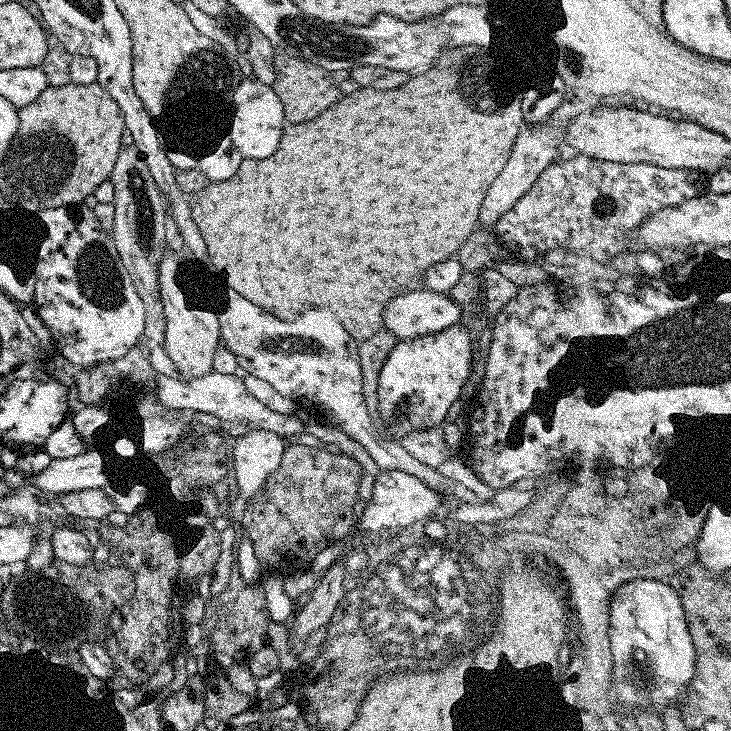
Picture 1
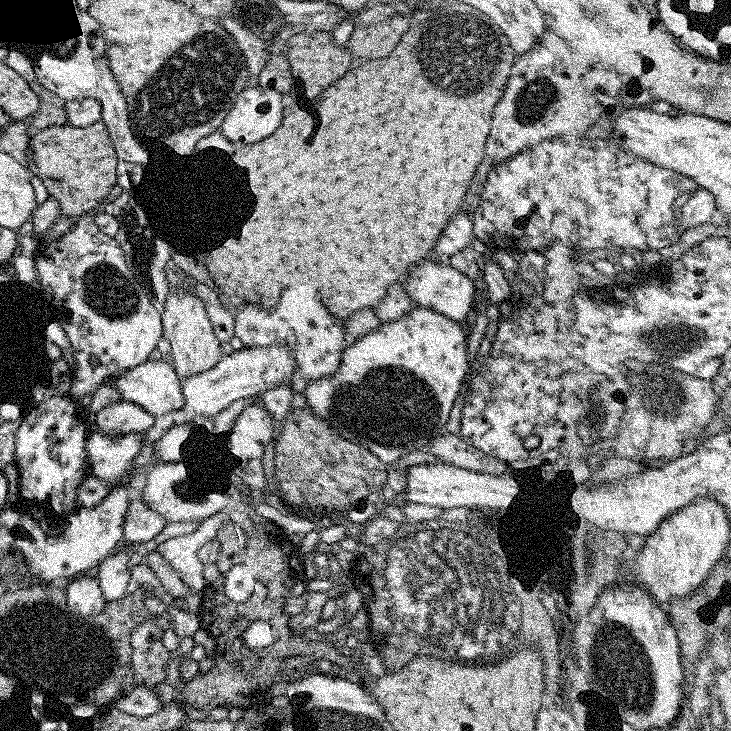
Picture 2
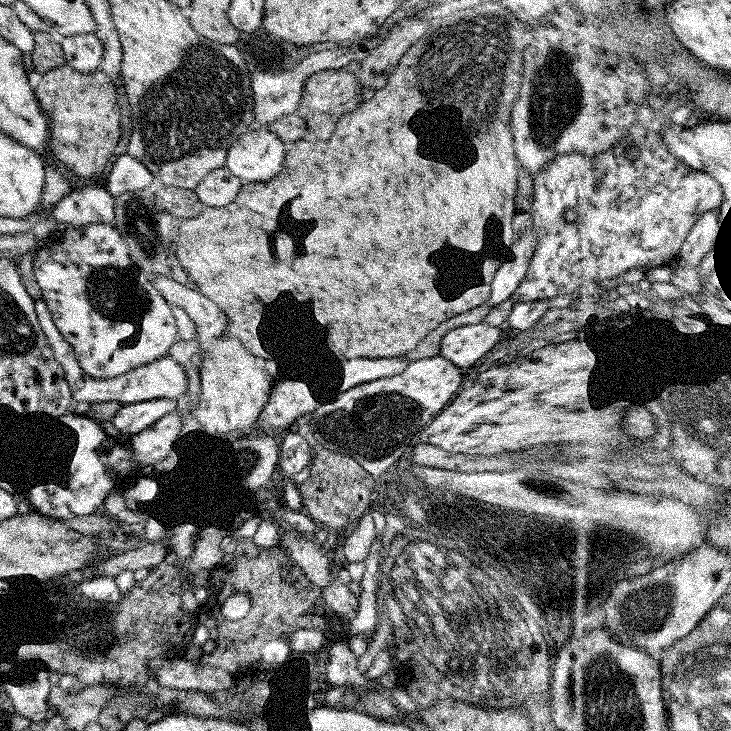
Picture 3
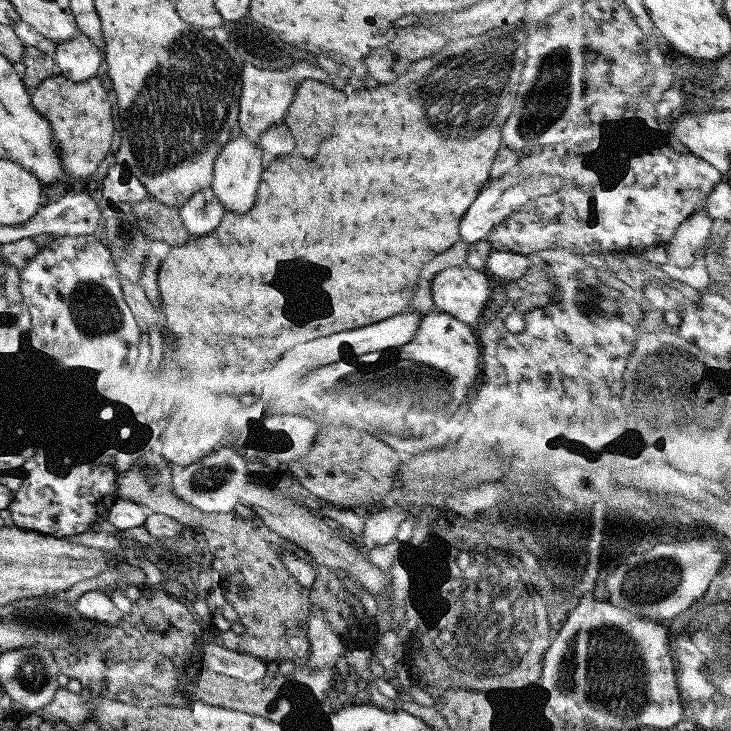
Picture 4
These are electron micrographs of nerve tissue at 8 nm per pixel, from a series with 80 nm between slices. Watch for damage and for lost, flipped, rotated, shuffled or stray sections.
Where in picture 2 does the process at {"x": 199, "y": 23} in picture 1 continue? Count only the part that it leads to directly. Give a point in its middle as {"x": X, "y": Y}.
{"x": 257, "y": 50}

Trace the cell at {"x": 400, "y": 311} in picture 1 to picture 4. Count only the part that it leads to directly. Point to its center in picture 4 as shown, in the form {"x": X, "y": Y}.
{"x": 460, "y": 291}

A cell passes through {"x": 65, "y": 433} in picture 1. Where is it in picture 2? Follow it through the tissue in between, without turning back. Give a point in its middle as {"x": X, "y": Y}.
{"x": 111, "y": 458}

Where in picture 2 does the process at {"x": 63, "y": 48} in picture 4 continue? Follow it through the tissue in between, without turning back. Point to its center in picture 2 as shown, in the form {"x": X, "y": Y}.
{"x": 83, "y": 113}

